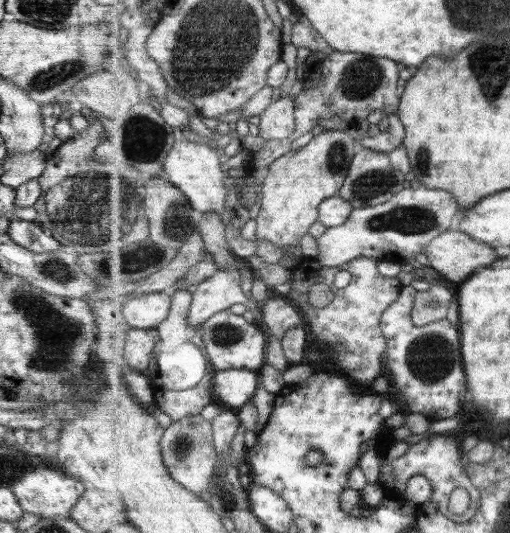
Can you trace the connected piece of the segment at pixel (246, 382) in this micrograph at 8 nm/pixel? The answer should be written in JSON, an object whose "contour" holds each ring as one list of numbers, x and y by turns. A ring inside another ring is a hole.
{"contour":[[250,369,219,370,216,394,223,405,241,409,254,399,260,389,261,372]]}

